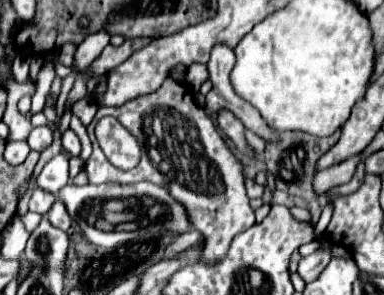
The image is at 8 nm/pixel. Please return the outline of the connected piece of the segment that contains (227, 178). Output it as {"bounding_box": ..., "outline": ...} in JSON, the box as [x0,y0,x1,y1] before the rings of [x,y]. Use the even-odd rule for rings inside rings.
{"bounding_box":[87,78,255,262],"outline":[[[167,78],[153,94],[139,96],[117,108],[99,108],[93,122],[89,124],[89,138],[93,142],[93,154],[87,160],[89,184],[133,184],[147,180],[167,188],[169,194],[187,208],[195,230],[205,236],[205,258],[209,262],[225,256],[231,238],[255,224],[255,214],[245,194],[243,166],[225,144],[211,116],[207,116],[205,110],[195,104],[193,94],[185,84]],[[103,116],[115,116],[139,140],[143,156],[139,166],[133,170],[123,172],[115,168],[101,152],[93,130]]]}

